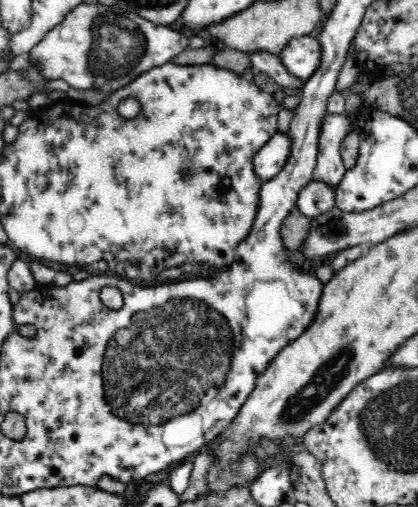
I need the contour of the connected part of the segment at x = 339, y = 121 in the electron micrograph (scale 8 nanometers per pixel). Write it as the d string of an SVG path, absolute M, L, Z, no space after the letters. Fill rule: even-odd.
M326 111L320 125L318 135L317 163L313 171L313 179L338 187L346 168L340 155L342 139L352 131L346 113L334 114Z

